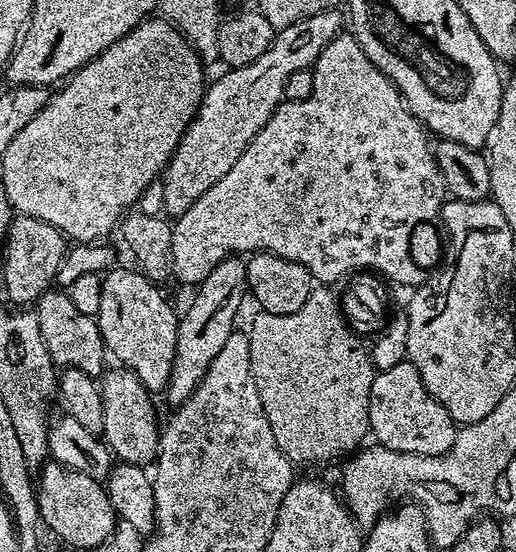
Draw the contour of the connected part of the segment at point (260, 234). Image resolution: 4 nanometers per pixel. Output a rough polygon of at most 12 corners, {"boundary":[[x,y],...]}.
{"boundary":[[351,33],[172,223],[199,285],[441,266],[433,140]]}

